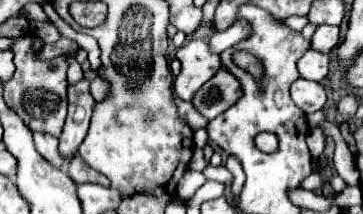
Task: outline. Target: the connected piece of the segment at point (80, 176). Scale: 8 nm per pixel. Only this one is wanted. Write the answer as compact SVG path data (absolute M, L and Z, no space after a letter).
M81 156L73 158L73 162L69 164L69 178L73 178L73 182L77 182L77 184L91 182L91 184L103 184L103 186L109 187L109 180L103 174L99 174L97 170L93 170L91 166L85 166L85 162L81 162Z

